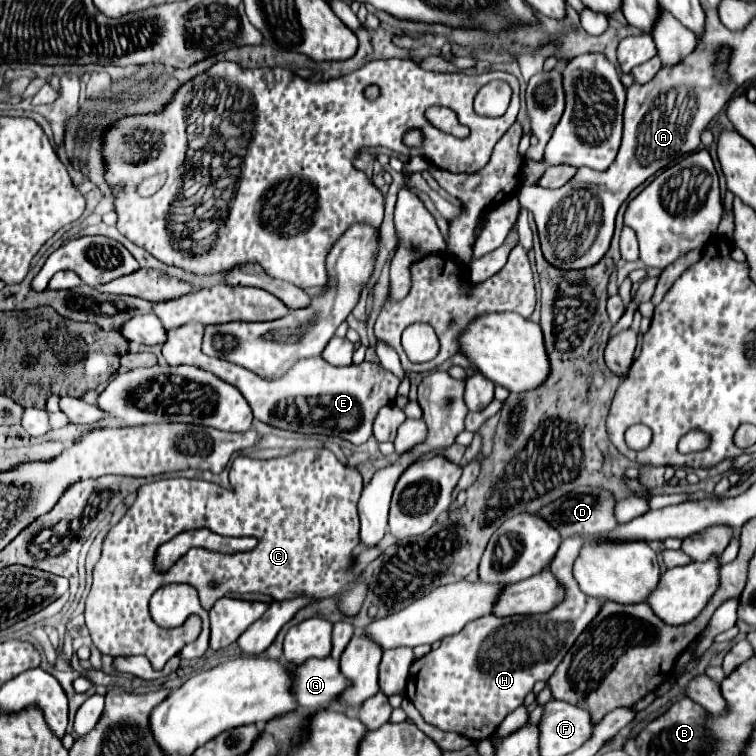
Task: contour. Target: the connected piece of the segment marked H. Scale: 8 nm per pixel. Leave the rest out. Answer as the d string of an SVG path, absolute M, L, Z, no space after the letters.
M584 535L566 537L550 563L550 571L566 585L566 597L558 607L542 615L486 615L474 619L460 633L444 637L438 649L412 663L406 697L426 723L472 741L488 739L504 717L524 703L536 681L550 679L578 633L584 631L584 625L596 617L602 605L600 599L584 595L572 577L572 561L582 545Z

